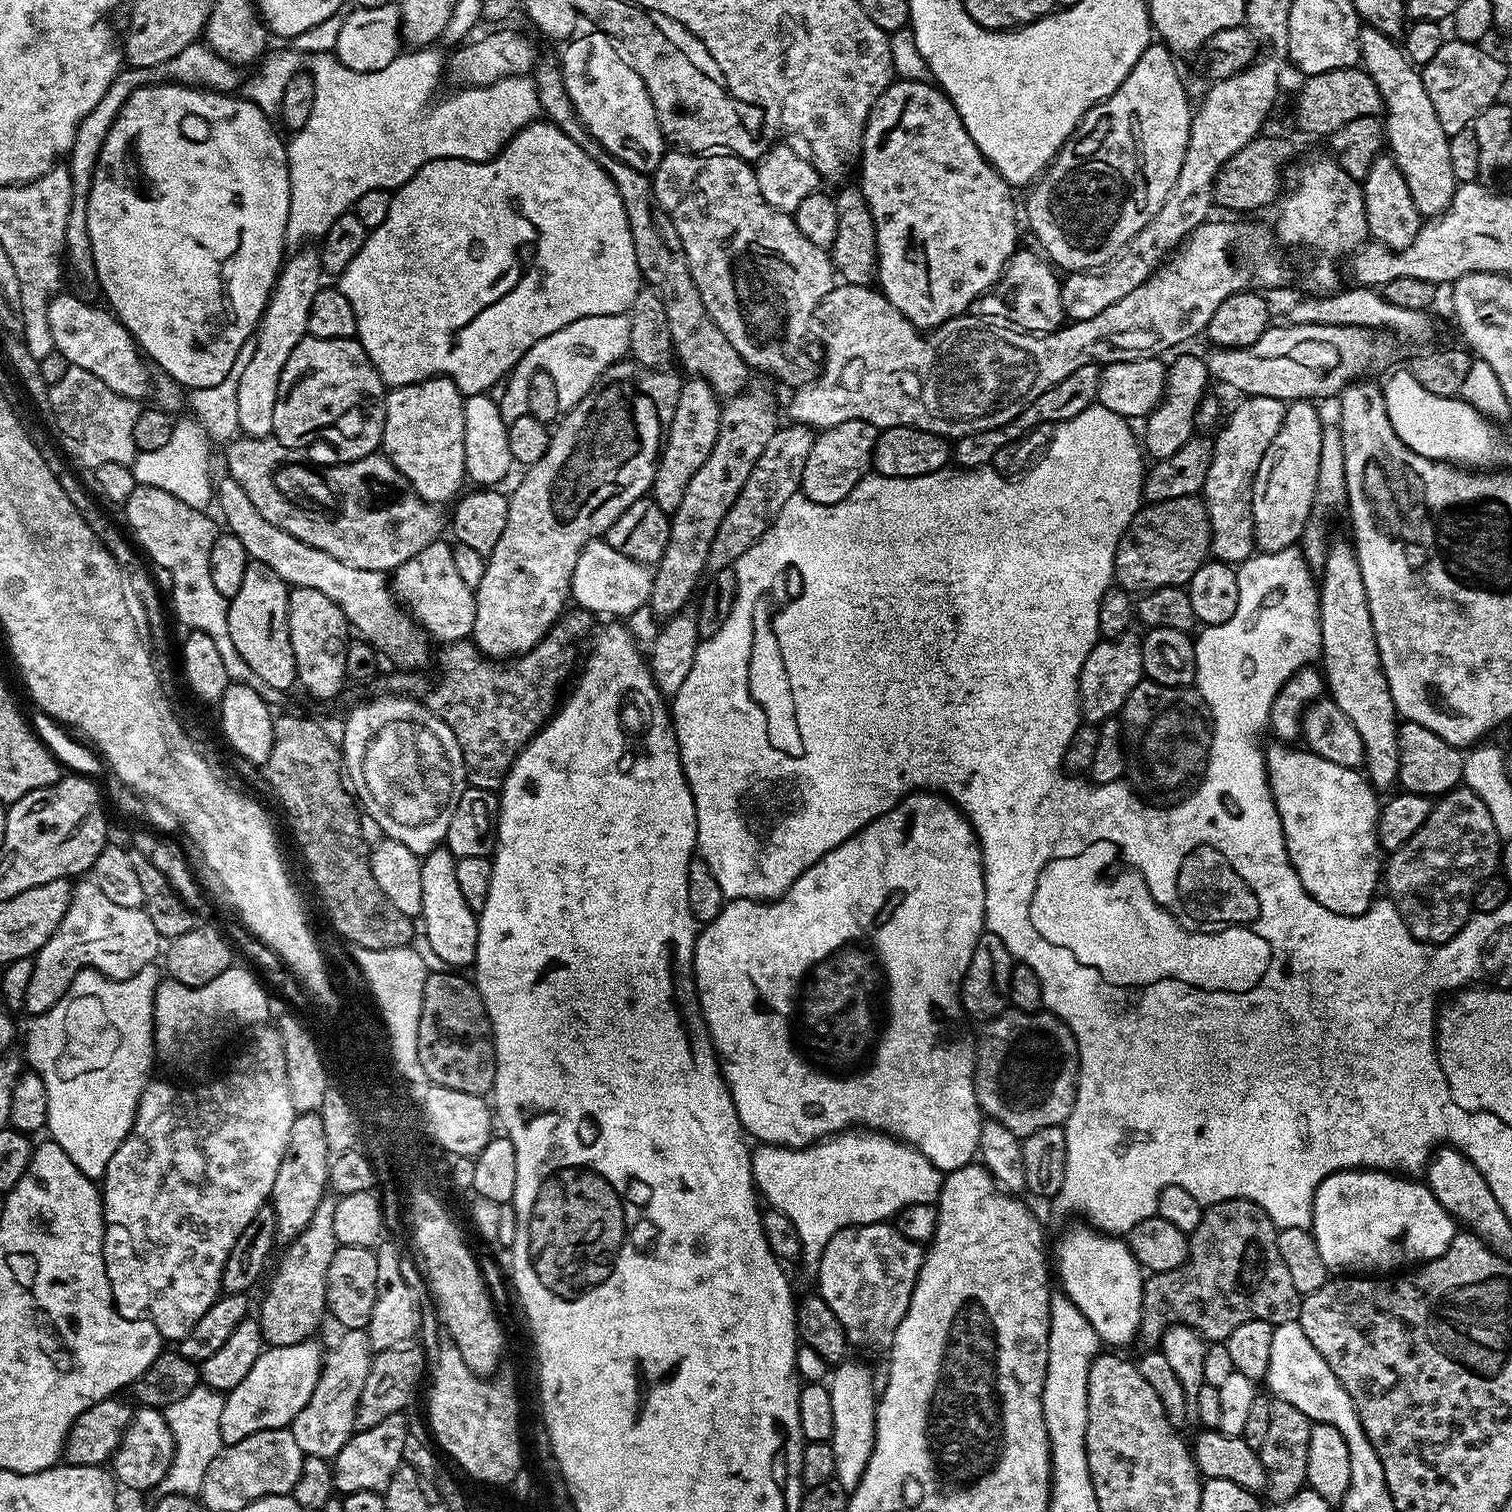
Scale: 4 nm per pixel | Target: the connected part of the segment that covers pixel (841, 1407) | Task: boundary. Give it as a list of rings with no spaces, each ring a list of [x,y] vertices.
[[[845,1358],[831,1369],[828,1384],[830,1403],[834,1406],[834,1430],[830,1441],[836,1467],[834,1478],[849,1494],[855,1490],[858,1482],[862,1482],[862,1474],[866,1474],[866,1466],[874,1450],[878,1403],[878,1388],[872,1385],[871,1370],[862,1361],[852,1359]]]

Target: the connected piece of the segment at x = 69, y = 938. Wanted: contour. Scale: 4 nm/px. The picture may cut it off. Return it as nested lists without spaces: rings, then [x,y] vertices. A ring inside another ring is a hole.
[[[92,878],[81,879],[73,887],[72,901],[58,930],[54,930],[54,934],[46,942],[46,946],[42,946],[34,957],[34,974],[30,974],[30,987],[26,989],[23,1011],[30,1012],[29,1014],[33,1017],[43,1016],[46,1010],[53,1008],[60,997],[66,994],[72,979],[85,966],[96,969],[103,976],[109,976],[112,980],[125,980],[138,974],[138,970],[142,970],[142,966],[153,963],[161,955],[161,952],[162,937],[158,934],[158,930],[154,930],[154,922],[150,922],[150,914],[146,914],[143,907],[118,906],[112,899],[106,898],[102,894],[102,890]]]

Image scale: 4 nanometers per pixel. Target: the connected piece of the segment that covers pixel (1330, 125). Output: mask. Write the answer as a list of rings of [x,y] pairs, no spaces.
[[[1363,67],[1330,70],[1309,76],[1303,82],[1305,84],[1296,96],[1296,124],[1312,136],[1328,138],[1334,130],[1342,130],[1346,122],[1354,122],[1354,118],[1381,115],[1380,91],[1371,74],[1364,71]]]

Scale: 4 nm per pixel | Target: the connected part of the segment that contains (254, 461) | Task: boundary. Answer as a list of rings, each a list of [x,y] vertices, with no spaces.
[[[241,435],[228,448],[227,475],[232,476],[246,490],[246,498],[254,502],[258,514],[266,518],[278,530],[294,534],[311,548],[346,562],[346,566],[358,566],[358,570],[374,570],[385,574],[391,573],[406,558],[414,558],[430,542],[441,539],[446,528],[446,516],[439,507],[428,504],[412,488],[411,482],[389,462],[383,454],[373,454],[347,462],[335,462],[329,468],[320,464],[311,464],[304,457],[303,451],[287,448],[275,438],[257,438]]]

